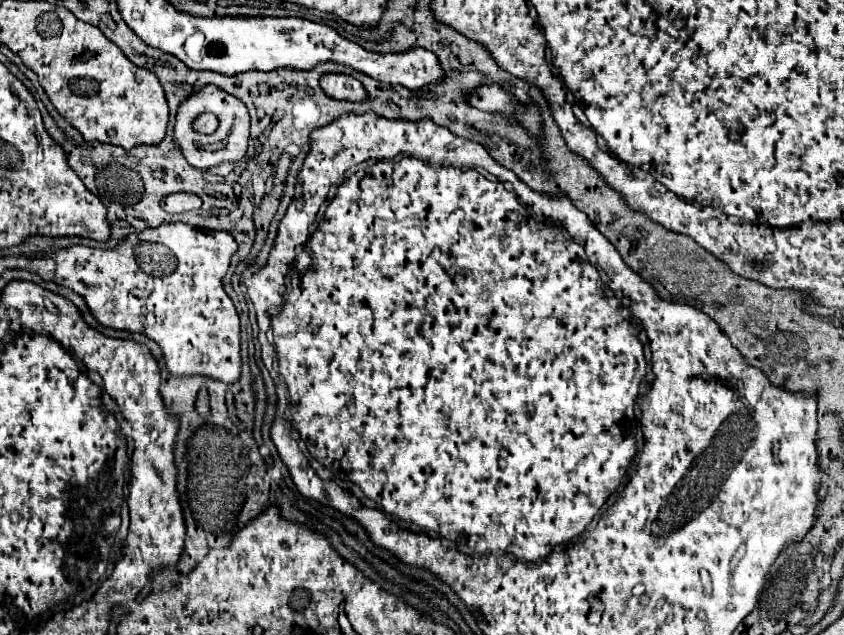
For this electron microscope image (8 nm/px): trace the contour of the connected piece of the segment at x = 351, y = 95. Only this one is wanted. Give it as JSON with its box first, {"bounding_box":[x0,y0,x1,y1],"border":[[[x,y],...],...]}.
{"bounding_box":[320,73,366,101],"border":[[[326,73],[320,77],[320,87],[326,95],[334,99],[346,99],[346,101],[362,101],[366,99],[366,91],[360,81],[356,81],[350,75],[344,73]]]}

